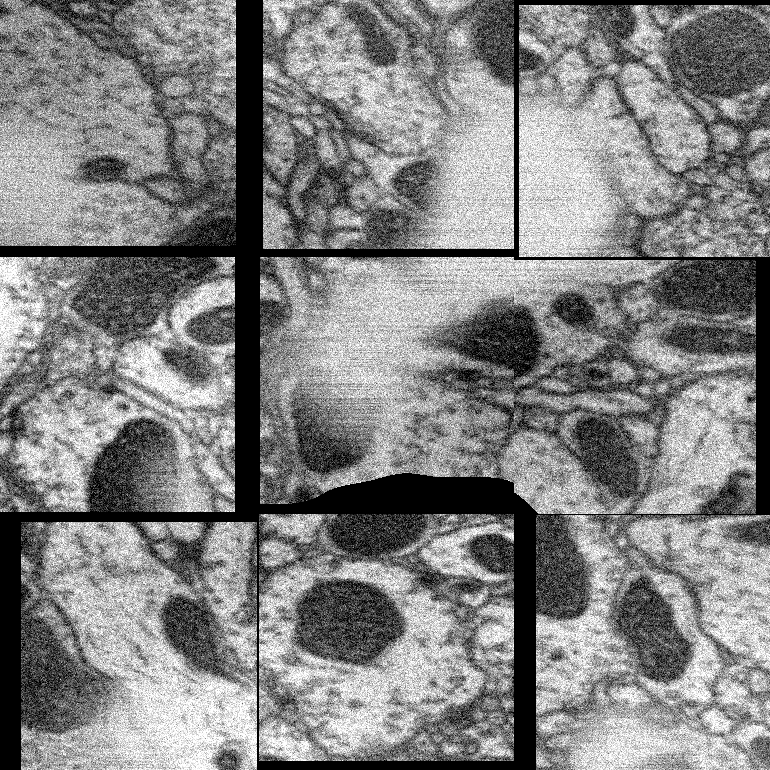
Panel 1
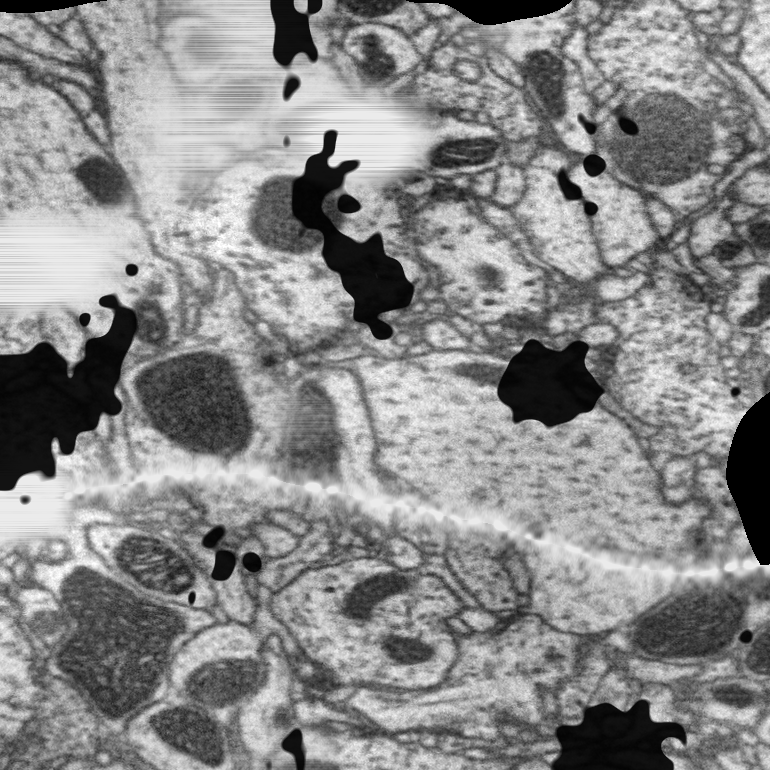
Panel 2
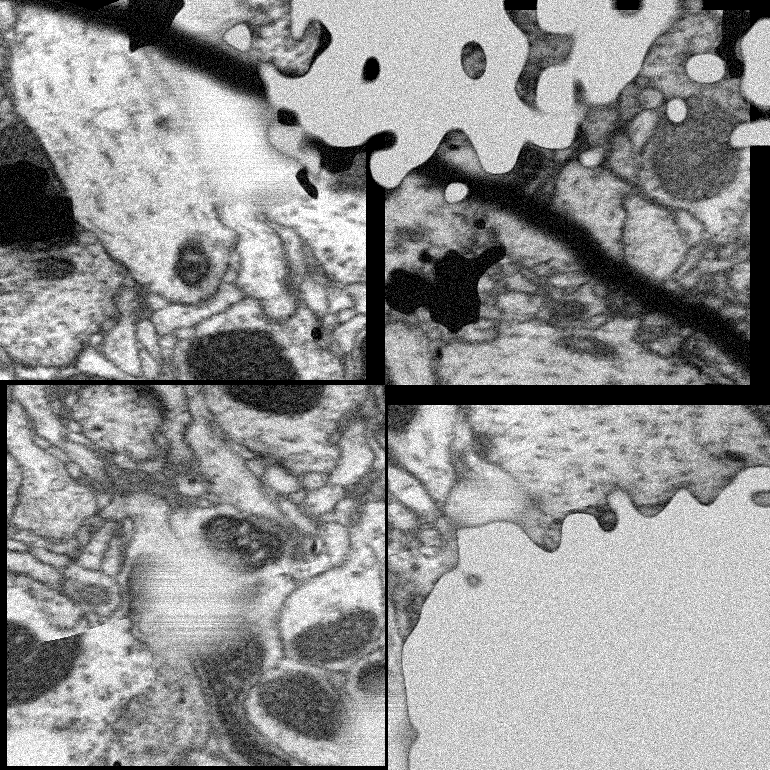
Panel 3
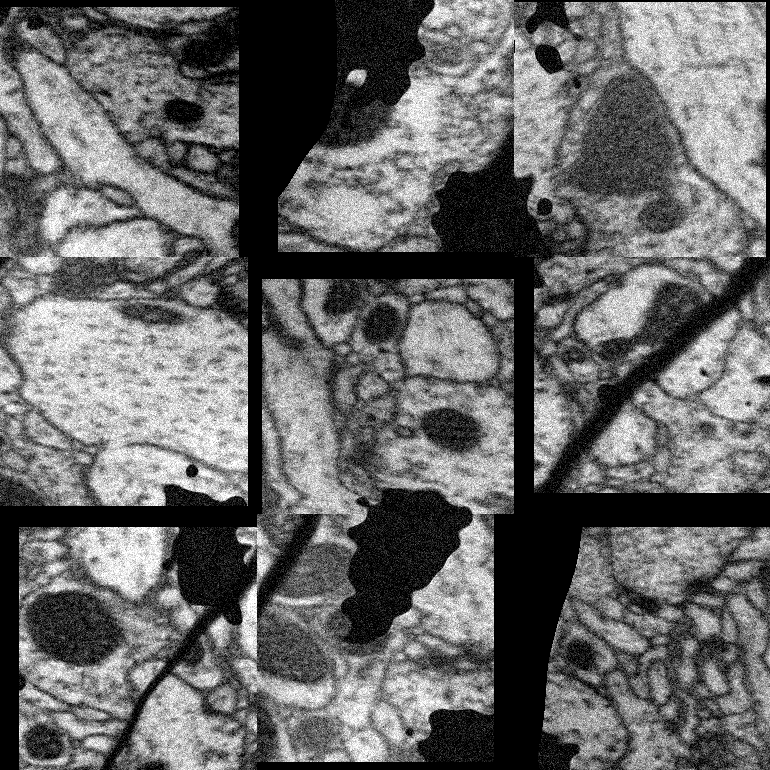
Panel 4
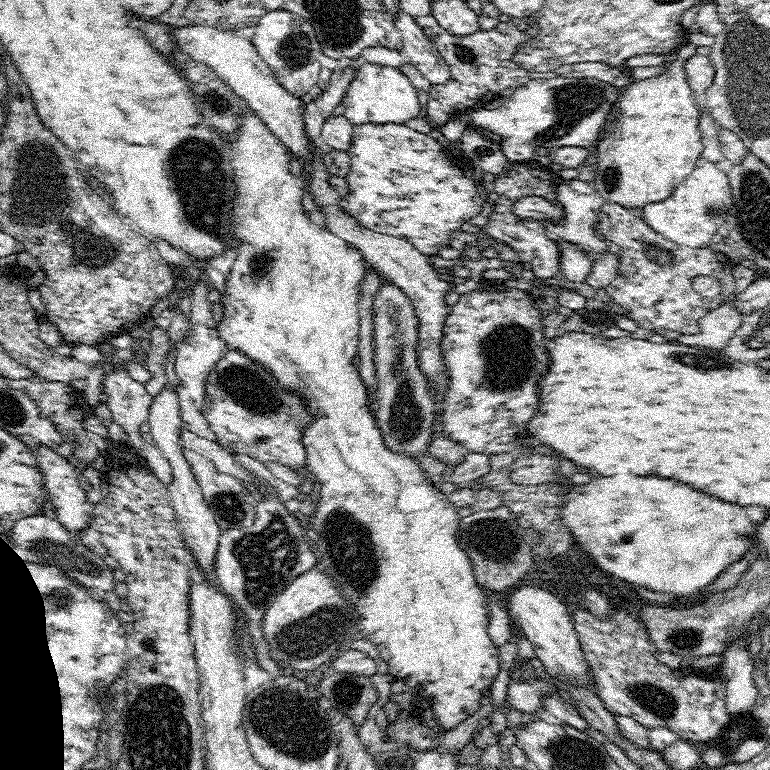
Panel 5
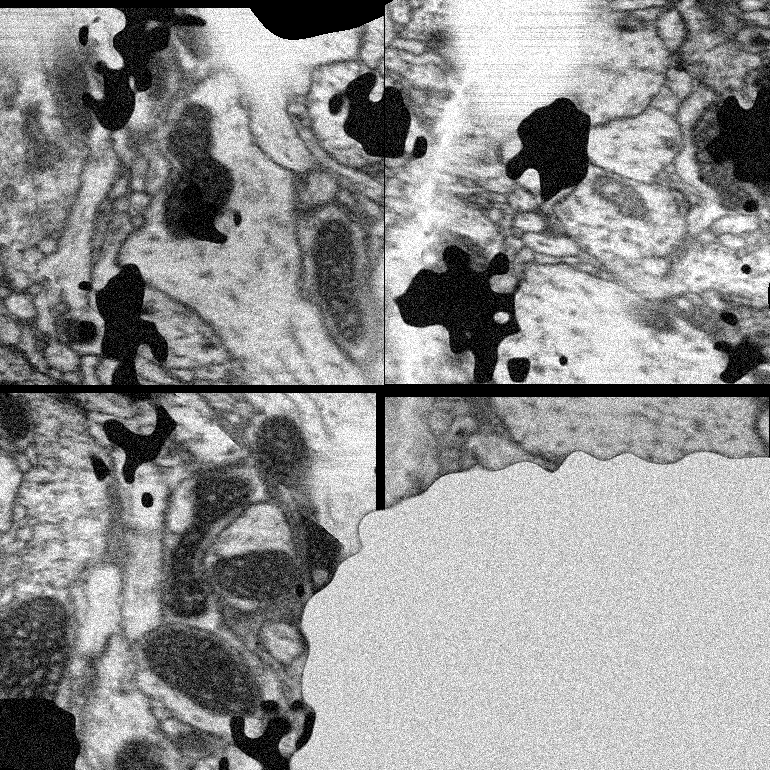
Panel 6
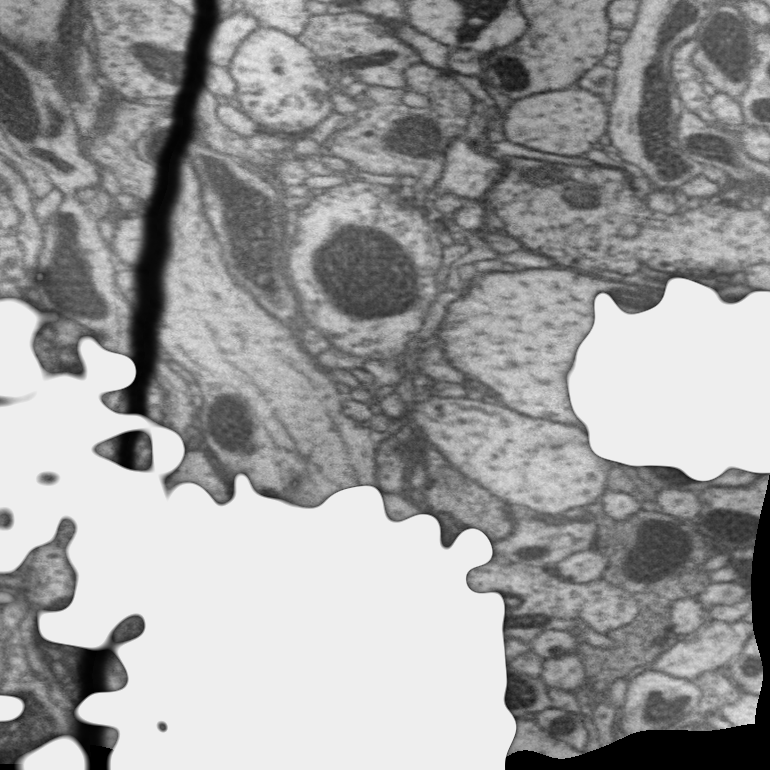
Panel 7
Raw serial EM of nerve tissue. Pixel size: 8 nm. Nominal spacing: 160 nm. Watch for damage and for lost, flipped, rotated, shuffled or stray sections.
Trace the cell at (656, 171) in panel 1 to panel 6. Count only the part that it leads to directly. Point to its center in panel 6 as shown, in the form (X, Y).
(625, 66)

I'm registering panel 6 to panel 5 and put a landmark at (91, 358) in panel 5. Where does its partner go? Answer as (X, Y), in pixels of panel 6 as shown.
(25, 319)

